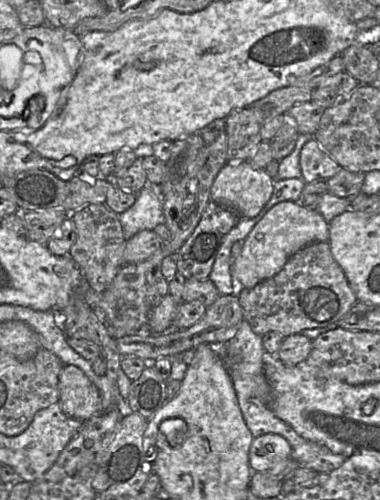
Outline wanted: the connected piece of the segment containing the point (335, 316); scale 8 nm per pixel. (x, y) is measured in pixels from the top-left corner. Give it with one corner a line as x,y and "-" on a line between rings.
313,242
295,252
282,269
252,288
243,288
239,295
239,303
243,312
243,320
247,321
252,331
260,336
276,331
283,337
302,333
304,329
325,327
336,323
357,302
356,295
339,264
333,258
328,242

